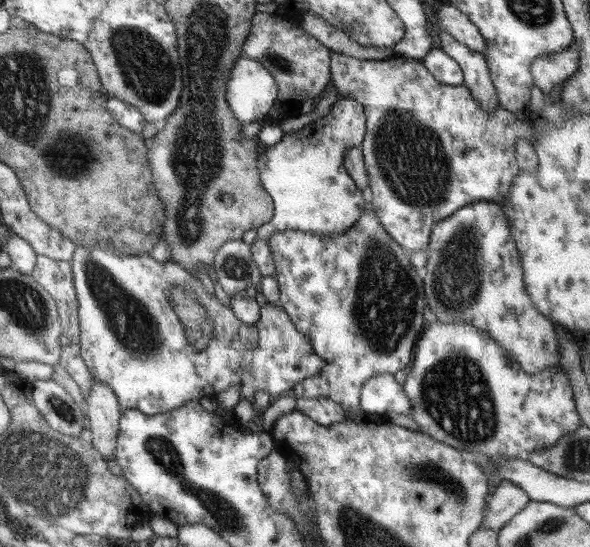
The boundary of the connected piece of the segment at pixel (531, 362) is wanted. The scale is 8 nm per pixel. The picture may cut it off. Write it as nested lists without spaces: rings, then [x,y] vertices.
[[[486,200],[474,202],[442,219],[433,227],[425,252],[428,254],[427,273],[424,277],[427,307],[435,313],[437,321],[451,323],[464,319],[473,323],[479,331],[488,333],[501,344],[506,355],[531,375],[547,367],[561,368],[556,325],[535,307],[530,292],[526,290],[525,271],[522,268],[518,244],[515,243],[514,233],[511,231],[510,219],[499,204]]]

